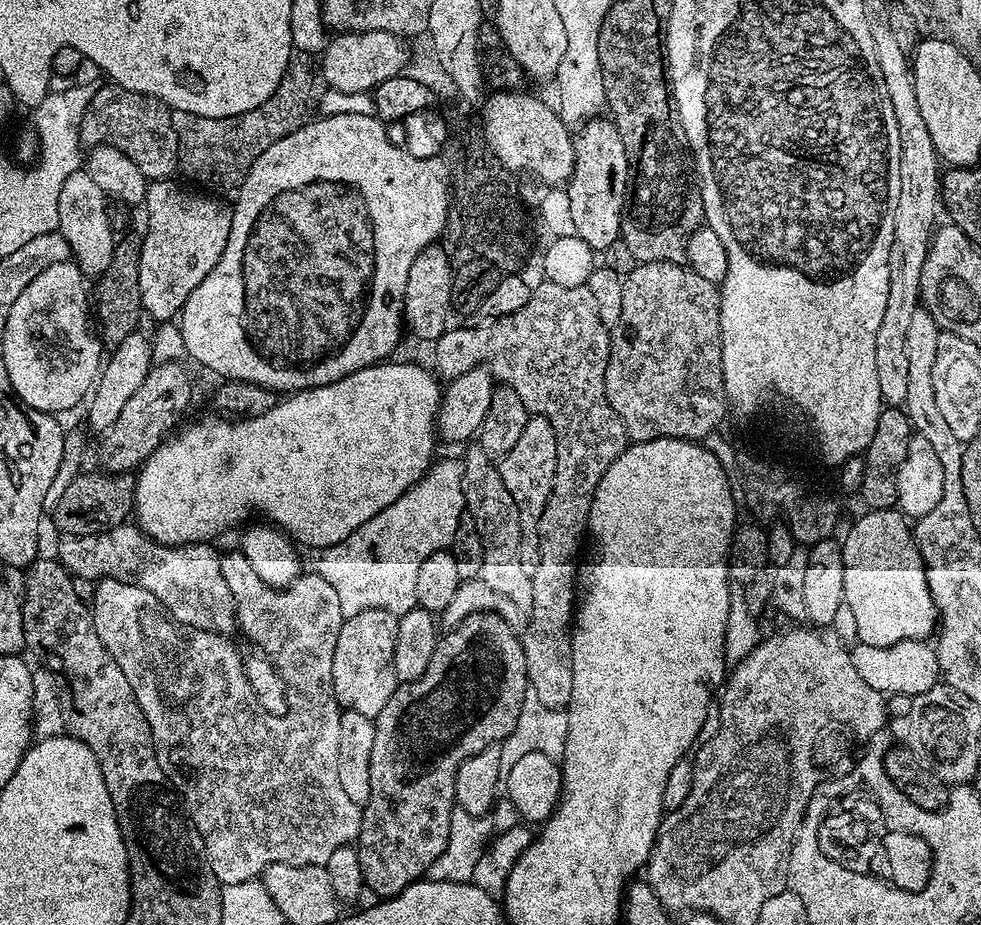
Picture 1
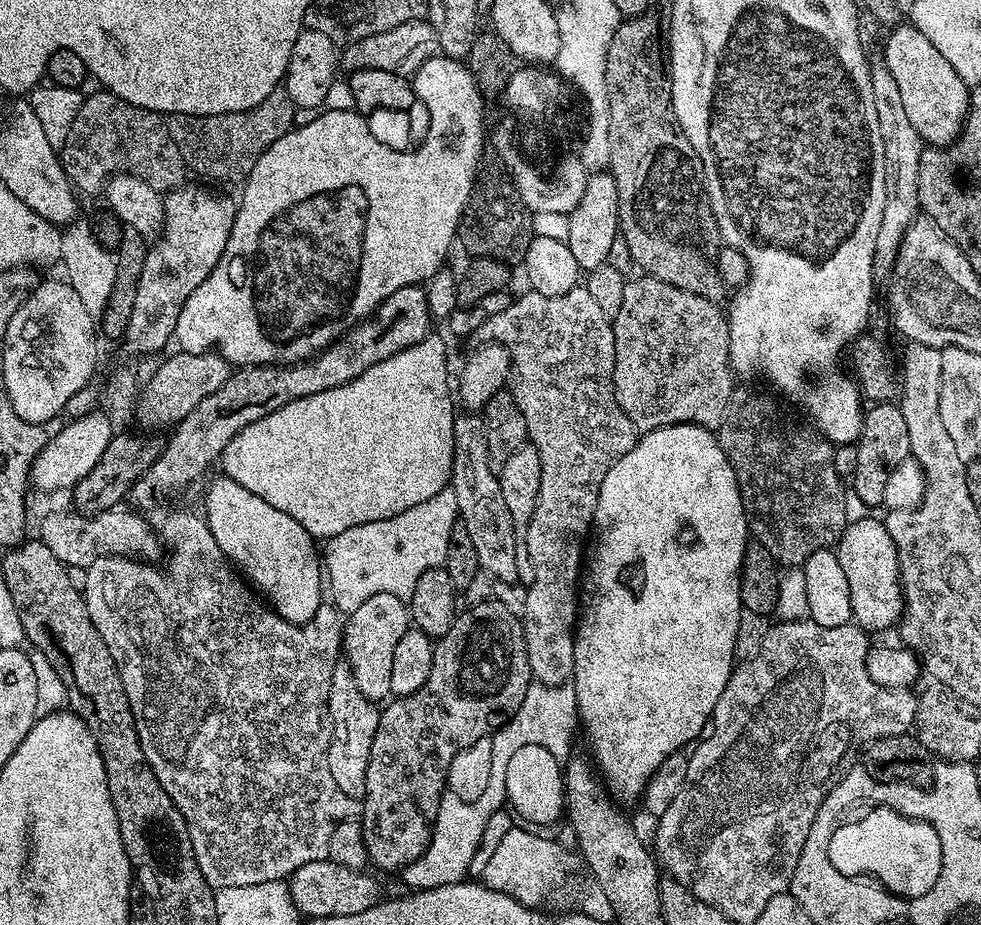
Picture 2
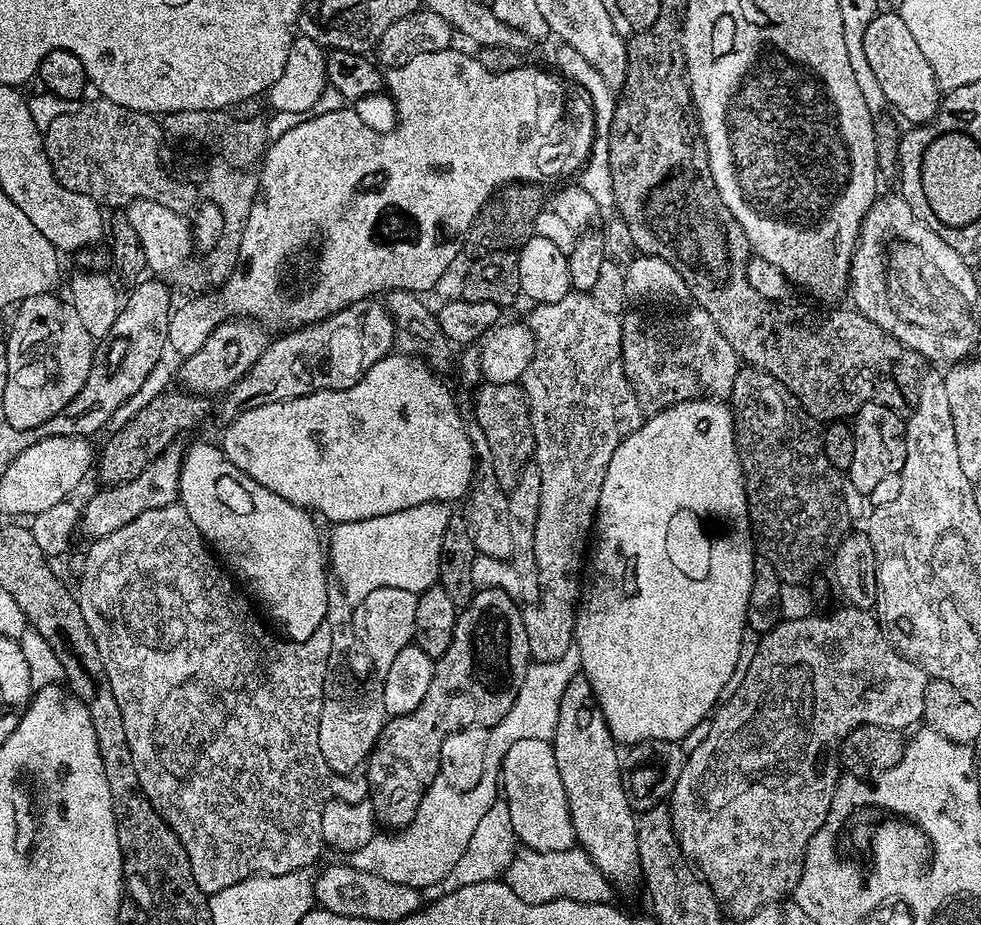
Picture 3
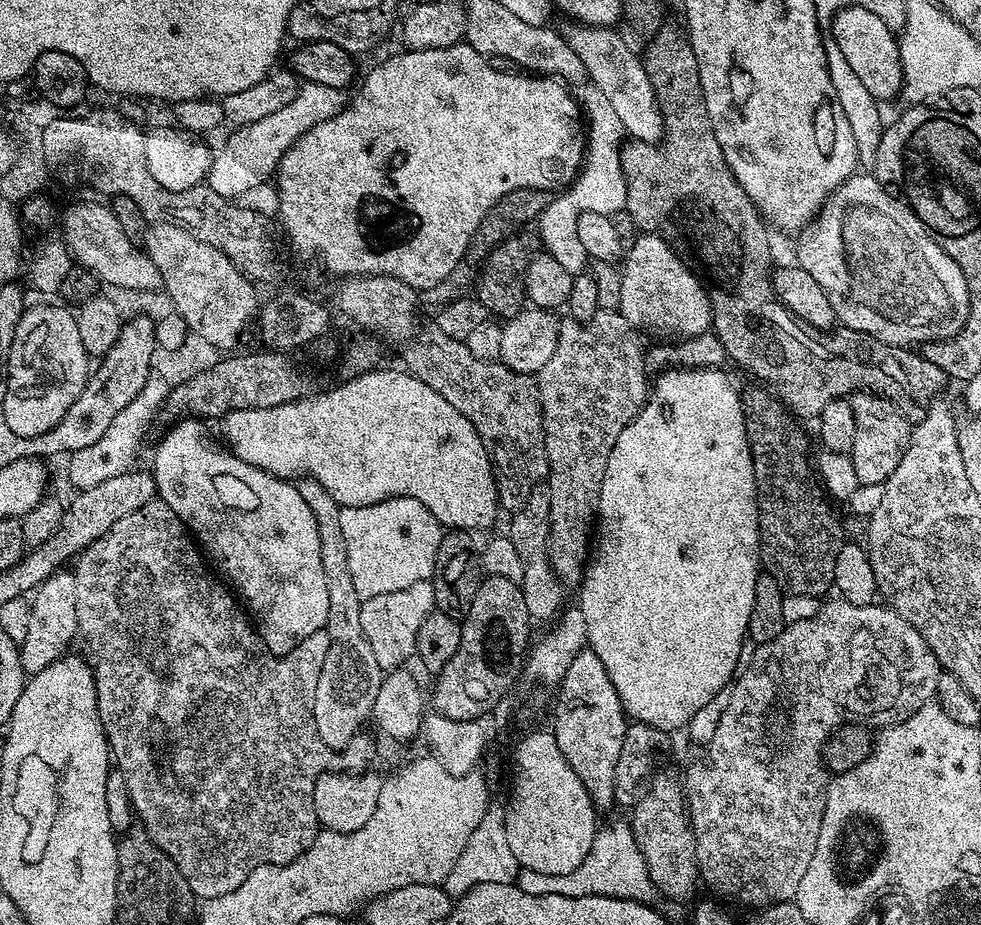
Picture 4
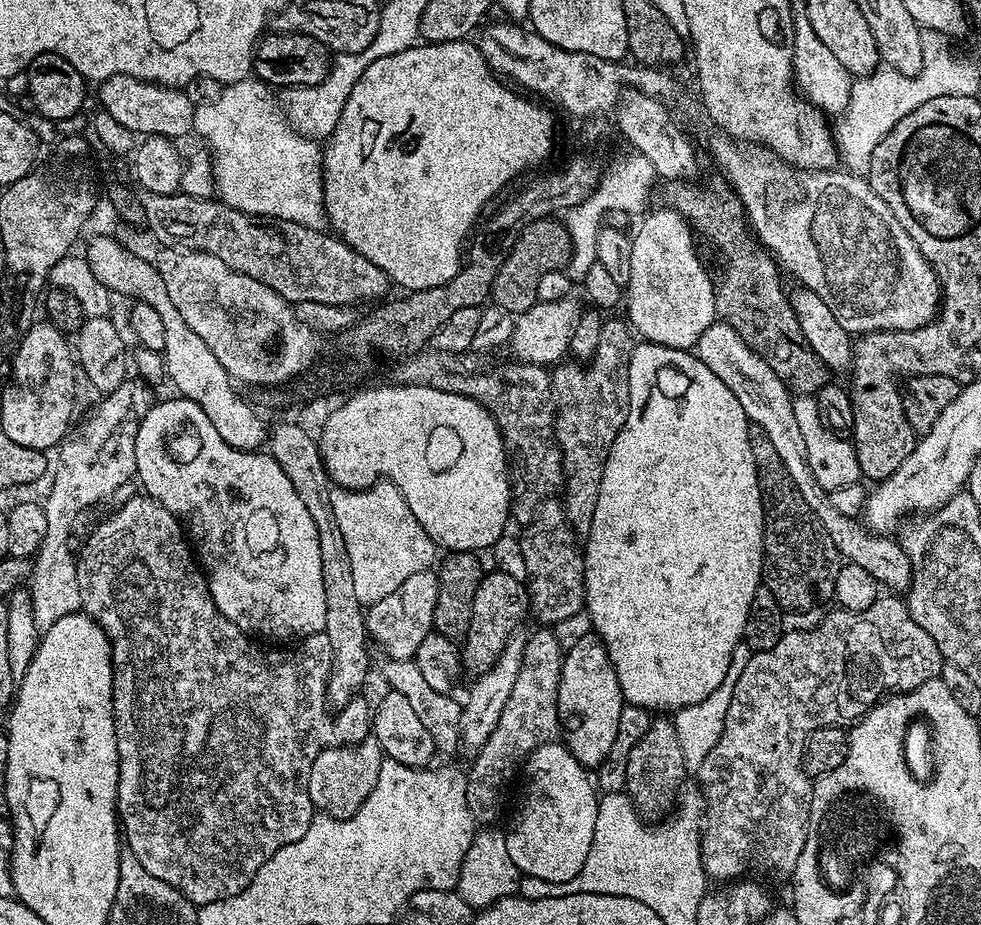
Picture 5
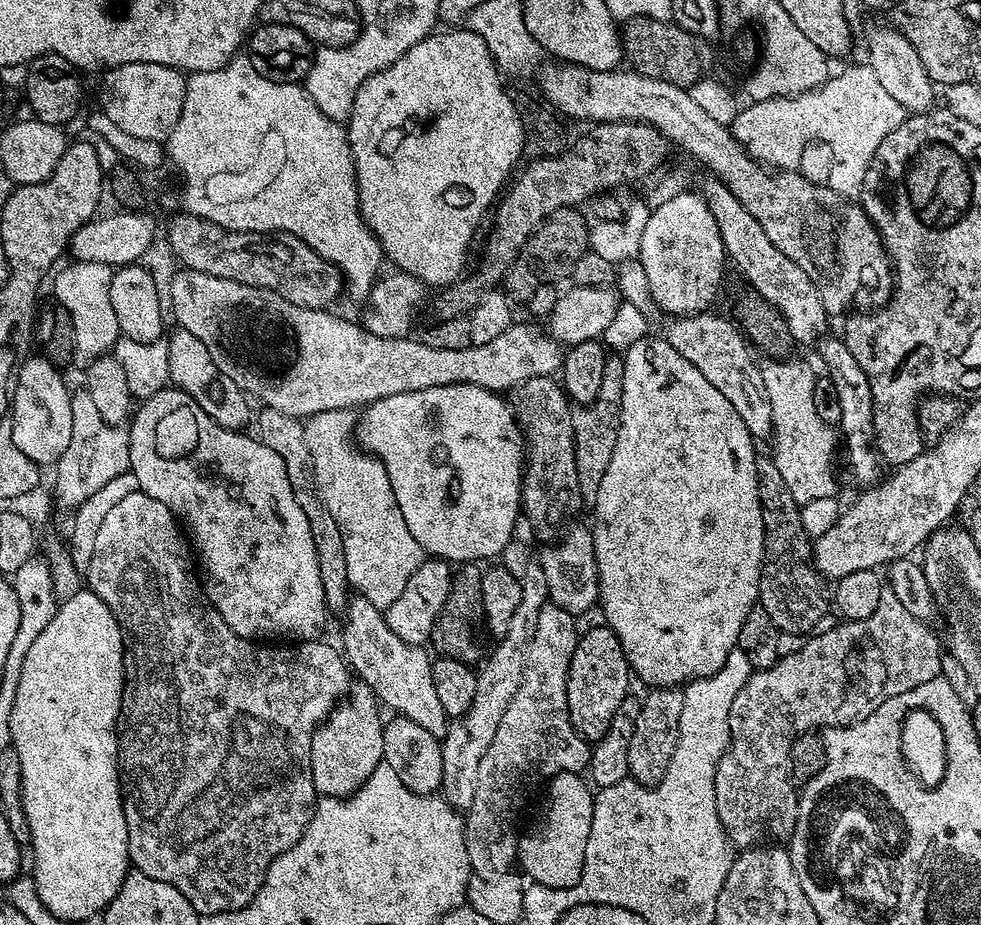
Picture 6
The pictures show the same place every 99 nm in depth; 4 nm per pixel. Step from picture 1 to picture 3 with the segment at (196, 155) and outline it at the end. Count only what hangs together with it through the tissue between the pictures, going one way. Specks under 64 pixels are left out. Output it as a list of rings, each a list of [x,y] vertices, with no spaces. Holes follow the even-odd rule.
[[[186,110],[185,112],[165,112],[162,116],[162,127],[169,137],[176,140],[189,140],[197,144],[197,149],[205,153],[226,158],[234,164],[243,164],[253,158],[263,157],[269,143],[267,123],[256,116],[244,116],[235,120],[228,110],[203,112],[202,110]]]

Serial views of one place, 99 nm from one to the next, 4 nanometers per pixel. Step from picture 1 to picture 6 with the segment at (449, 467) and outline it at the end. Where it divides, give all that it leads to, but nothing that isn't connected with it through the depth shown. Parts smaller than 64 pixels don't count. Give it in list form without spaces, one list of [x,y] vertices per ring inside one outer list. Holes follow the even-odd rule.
[[[350,408],[326,410],[307,417],[304,425],[306,446],[314,462],[318,494],[326,510],[334,514],[334,522],[338,522],[338,530],[342,530],[342,546],[346,546],[348,583],[354,586],[359,595],[374,602],[377,608],[383,610],[390,607],[394,598],[398,598],[398,594],[402,594],[406,582],[410,582],[410,574],[414,574],[414,570],[422,566],[426,553],[422,546],[418,546],[418,538],[414,538],[410,526],[406,526],[406,518],[394,498],[394,490],[386,466],[357,445],[354,435],[357,423],[357,413]]]

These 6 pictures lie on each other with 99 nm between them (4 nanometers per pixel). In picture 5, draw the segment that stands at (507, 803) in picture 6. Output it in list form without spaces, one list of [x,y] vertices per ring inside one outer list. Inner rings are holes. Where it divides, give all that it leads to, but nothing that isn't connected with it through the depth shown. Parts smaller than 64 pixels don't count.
[[[540,626],[537,629],[536,633],[528,636],[518,679],[514,681],[514,690],[510,690],[510,702],[506,702],[506,710],[502,710],[502,718],[498,718],[494,734],[490,734],[480,751],[475,753],[473,760],[476,761],[472,769],[466,772],[466,802],[470,806],[473,821],[480,826],[496,824],[500,807],[507,802],[508,791],[516,776],[518,780],[524,761],[538,746],[553,743],[561,731],[558,686],[565,649],[551,627]]]

